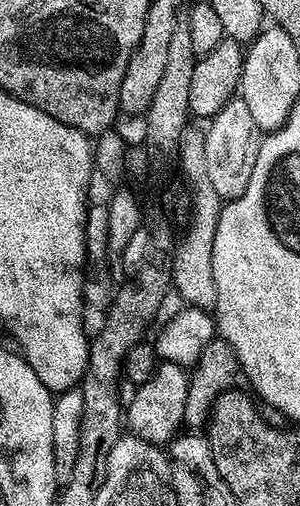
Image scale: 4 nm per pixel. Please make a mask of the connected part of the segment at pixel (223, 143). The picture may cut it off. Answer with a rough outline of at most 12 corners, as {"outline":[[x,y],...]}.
{"outline":[[241,96],[205,127],[206,179],[224,200],[248,188],[264,132]]}

